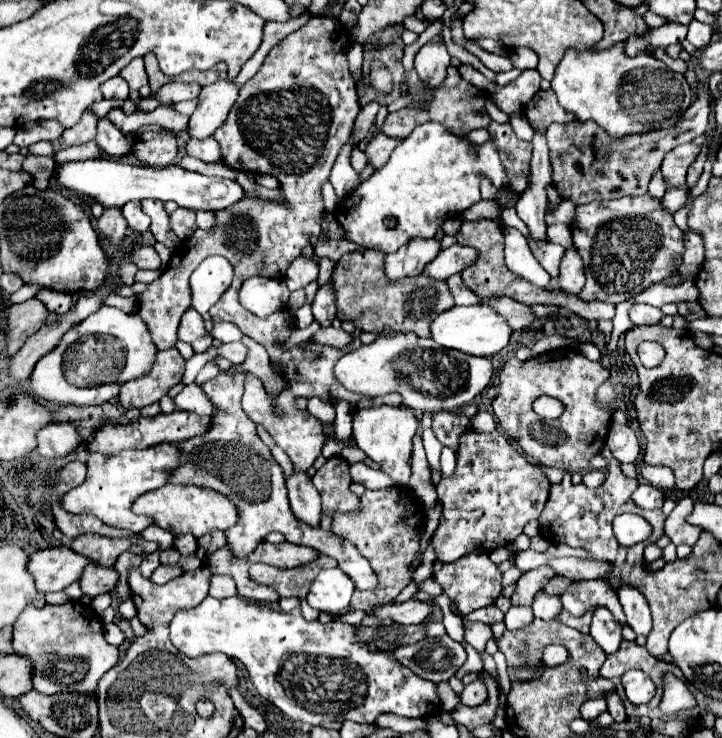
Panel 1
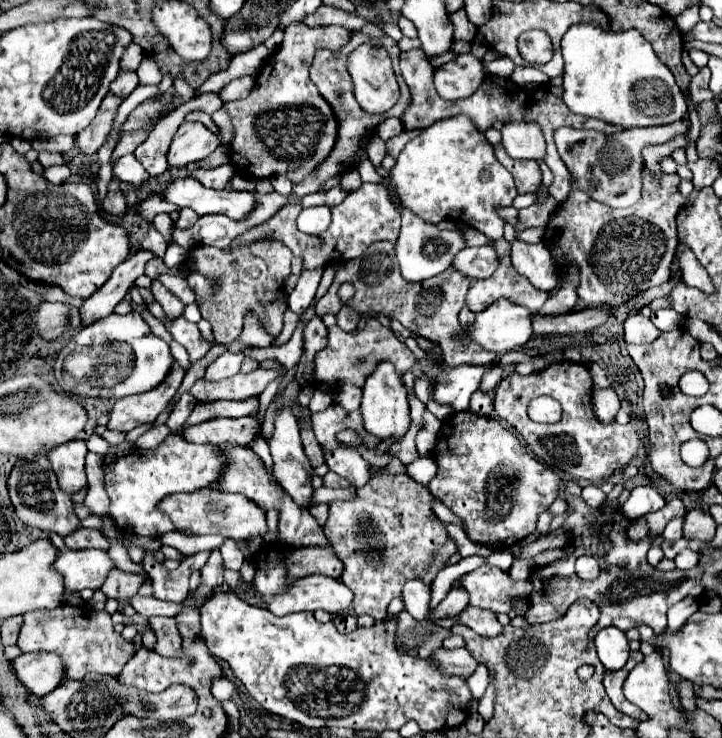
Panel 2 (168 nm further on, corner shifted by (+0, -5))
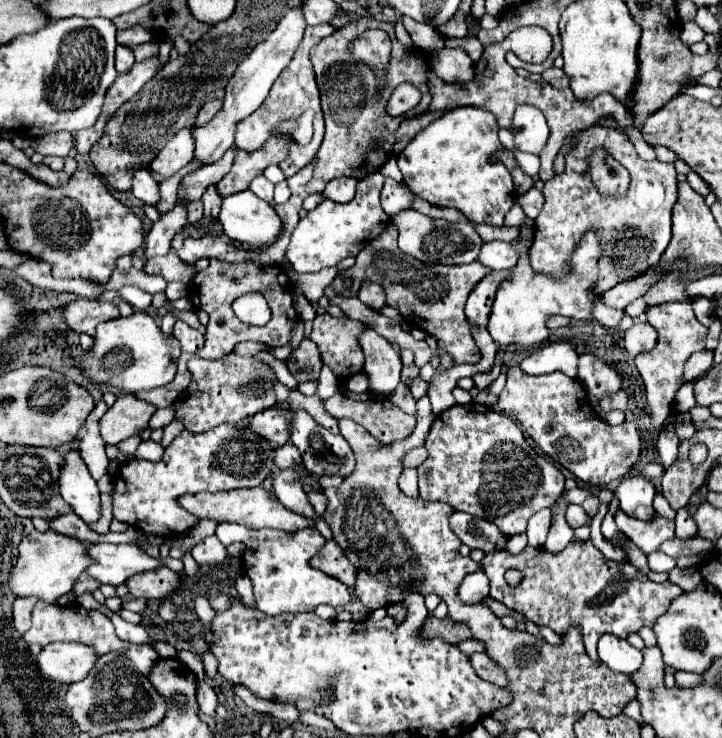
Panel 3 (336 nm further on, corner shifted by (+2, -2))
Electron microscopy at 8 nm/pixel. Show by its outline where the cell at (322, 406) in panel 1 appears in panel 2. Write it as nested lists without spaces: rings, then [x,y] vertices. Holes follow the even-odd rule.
[[[315,391],[313,397],[311,397],[311,403],[309,403],[309,409],[311,409],[313,413],[317,413],[317,411],[327,409],[331,403],[333,403],[333,399],[331,399],[329,393],[325,393],[325,391]]]

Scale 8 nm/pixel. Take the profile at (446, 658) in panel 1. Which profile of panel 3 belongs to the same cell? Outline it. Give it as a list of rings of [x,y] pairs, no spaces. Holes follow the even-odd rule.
[[[473,654],[471,656],[471,664],[473,664],[475,672],[483,680],[487,680],[491,684],[497,684],[497,686],[507,686],[507,674],[505,674],[505,670],[497,662],[493,662],[487,654]]]

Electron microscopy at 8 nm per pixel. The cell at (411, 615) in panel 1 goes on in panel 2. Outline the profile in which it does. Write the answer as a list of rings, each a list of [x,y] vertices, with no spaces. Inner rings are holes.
[[[451,589],[447,597],[429,613],[429,619],[443,619],[443,617],[457,617],[461,609],[469,603],[469,595],[465,589]]]

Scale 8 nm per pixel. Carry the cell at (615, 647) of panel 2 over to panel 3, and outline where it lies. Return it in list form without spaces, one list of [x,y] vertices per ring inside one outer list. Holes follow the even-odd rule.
[[[605,634],[599,640],[599,658],[611,670],[631,676],[633,670],[639,670],[643,662],[641,650],[633,648],[627,640],[621,640],[613,634]]]

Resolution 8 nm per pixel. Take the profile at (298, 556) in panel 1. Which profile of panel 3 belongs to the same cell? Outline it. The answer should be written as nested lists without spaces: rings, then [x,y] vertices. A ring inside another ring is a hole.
[[[329,540],[323,546],[323,550],[311,560],[311,566],[341,580],[345,586],[355,584],[355,566],[351,566],[347,556],[343,554],[343,548],[335,540]]]

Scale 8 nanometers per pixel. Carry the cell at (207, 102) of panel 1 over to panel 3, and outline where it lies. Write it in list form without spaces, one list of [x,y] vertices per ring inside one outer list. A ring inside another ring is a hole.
[[[181,130],[151,162],[151,176],[155,182],[163,182],[175,172],[179,172],[193,158],[193,138],[191,130]]]

